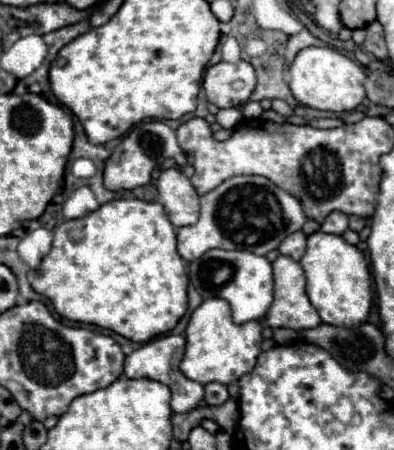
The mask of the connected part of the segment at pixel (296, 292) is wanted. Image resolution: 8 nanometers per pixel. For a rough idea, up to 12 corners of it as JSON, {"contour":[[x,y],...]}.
{"contour":[[273,261],[275,301],[269,327],[317,327],[299,261]]}

